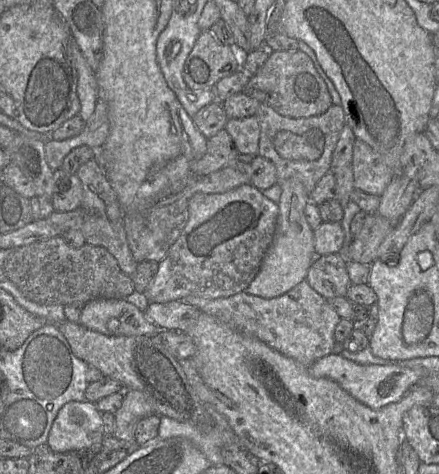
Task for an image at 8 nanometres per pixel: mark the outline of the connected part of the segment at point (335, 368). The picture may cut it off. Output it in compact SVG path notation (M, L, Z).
M333 352L309 364L307 368L311 376L337 382L352 397L372 409L380 409L401 400L422 376L417 370L396 365L361 365Z

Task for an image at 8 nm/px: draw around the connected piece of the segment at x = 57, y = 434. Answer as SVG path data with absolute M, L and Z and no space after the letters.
M70 401L59 410L46 444L54 452L97 447L104 438L102 413L95 403Z

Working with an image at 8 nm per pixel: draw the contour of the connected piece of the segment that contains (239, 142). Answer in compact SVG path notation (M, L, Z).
M256 115L241 119L228 119L224 130L232 137L240 154L257 156L260 125Z

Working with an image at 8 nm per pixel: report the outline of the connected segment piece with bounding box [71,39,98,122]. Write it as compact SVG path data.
M73 39L71 41L71 54L78 74L77 94L80 101L79 116L87 122L95 112L98 100L96 74Z

